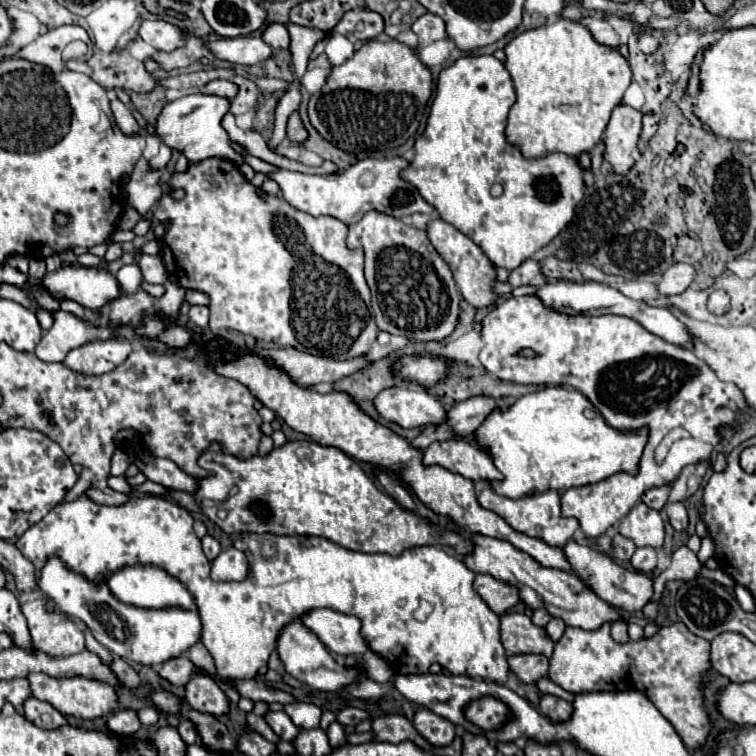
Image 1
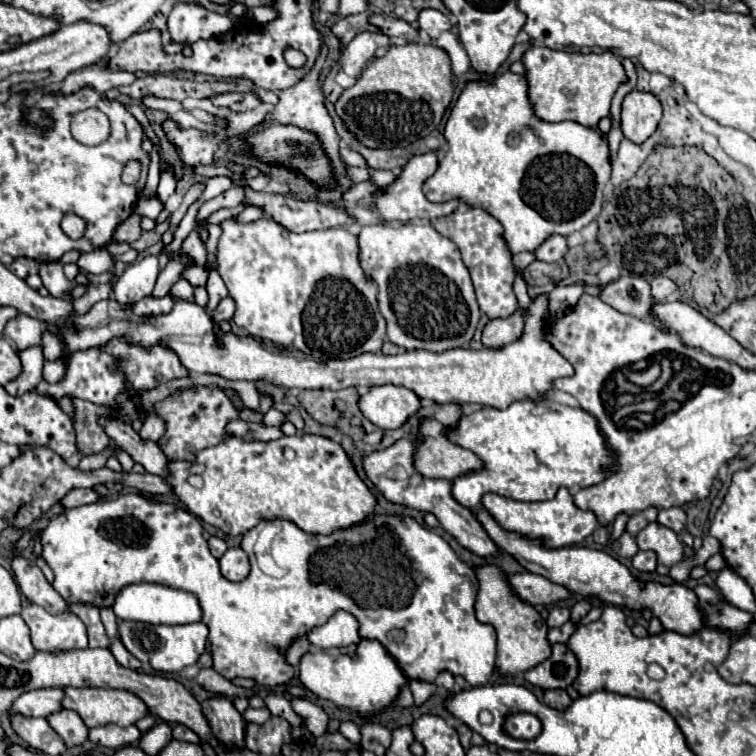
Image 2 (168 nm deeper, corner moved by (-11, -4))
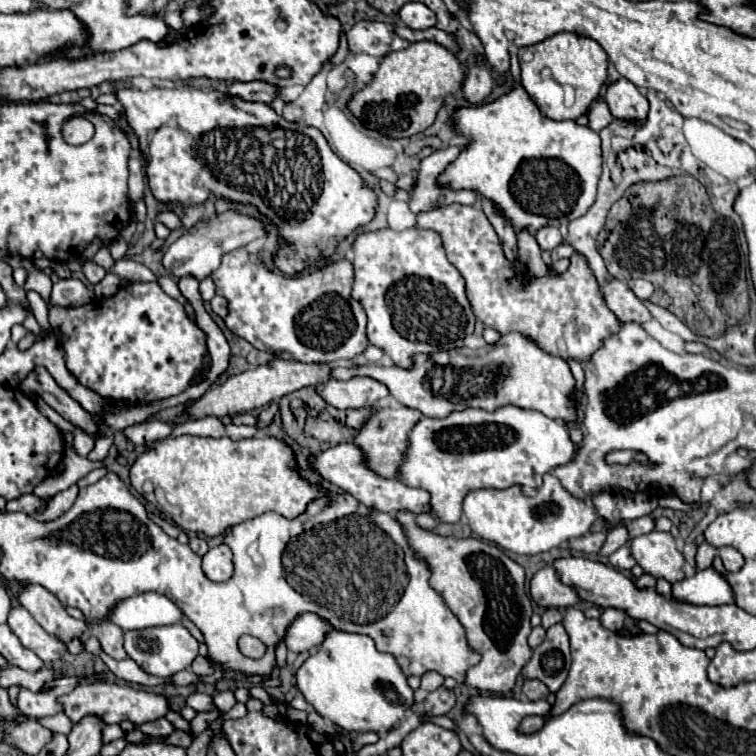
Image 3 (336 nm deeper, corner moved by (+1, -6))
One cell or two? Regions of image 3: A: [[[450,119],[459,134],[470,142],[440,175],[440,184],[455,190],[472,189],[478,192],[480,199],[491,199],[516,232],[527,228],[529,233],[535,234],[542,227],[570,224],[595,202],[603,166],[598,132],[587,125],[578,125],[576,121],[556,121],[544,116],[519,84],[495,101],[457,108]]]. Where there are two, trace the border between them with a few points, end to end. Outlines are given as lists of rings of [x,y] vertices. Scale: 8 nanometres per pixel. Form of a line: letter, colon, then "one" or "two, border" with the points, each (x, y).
A: one

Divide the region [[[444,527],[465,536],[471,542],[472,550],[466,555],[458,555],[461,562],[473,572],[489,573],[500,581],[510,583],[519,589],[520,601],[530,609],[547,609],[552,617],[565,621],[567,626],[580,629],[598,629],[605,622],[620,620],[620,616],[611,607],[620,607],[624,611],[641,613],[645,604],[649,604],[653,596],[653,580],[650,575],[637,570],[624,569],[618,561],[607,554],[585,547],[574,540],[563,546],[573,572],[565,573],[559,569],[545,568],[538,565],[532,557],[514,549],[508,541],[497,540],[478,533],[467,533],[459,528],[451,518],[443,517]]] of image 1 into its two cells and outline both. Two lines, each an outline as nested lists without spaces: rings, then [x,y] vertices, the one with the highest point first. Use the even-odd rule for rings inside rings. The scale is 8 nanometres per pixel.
[[[443,517],[442,521],[448,530],[465,536],[471,542],[470,553],[458,555],[461,562],[473,572],[489,573],[492,577],[517,587],[520,601],[530,609],[547,609],[552,617],[558,617],[558,619],[565,621],[567,626],[586,630],[598,629],[605,622],[620,620],[616,611],[593,591],[590,591],[589,587],[577,575],[538,565],[537,561],[527,553],[514,549],[508,541],[497,540],[494,537],[478,533],[464,532],[451,518]]]
[[[570,540],[563,546],[569,564],[577,577],[589,587],[602,601],[610,606],[620,607],[624,611],[636,614],[641,613],[645,604],[649,604],[653,596],[653,580],[650,575],[640,573],[637,570],[624,569],[618,561],[610,558],[607,554],[585,547],[574,540]]]

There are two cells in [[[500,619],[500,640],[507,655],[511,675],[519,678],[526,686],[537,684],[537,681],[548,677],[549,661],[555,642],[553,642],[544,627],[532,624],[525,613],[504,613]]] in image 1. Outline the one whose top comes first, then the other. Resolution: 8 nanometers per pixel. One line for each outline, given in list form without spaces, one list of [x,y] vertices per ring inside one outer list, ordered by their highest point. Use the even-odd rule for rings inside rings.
[[[504,613],[500,619],[500,640],[505,649],[507,658],[519,654],[545,655],[550,658],[553,654],[555,642],[553,642],[544,627],[532,624],[532,620],[525,613]]]
[[[519,654],[507,659],[511,675],[519,678],[526,686],[537,684],[537,681],[548,677],[550,658],[545,655]]]

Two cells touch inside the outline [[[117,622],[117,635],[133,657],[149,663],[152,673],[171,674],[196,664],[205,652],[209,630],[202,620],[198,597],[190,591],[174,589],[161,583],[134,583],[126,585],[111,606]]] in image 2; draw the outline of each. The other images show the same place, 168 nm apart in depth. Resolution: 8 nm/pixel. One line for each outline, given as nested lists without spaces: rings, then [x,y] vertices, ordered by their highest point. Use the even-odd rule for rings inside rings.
[[[134,583],[126,585],[111,606],[116,617],[130,621],[141,621],[152,625],[182,625],[202,620],[202,607],[198,597],[190,591],[174,589],[161,583]]]
[[[119,619],[117,635],[133,657],[143,663],[149,663],[152,673],[171,674],[180,672],[184,667],[196,664],[205,652],[209,630],[203,621],[182,625],[152,625],[141,621]]]

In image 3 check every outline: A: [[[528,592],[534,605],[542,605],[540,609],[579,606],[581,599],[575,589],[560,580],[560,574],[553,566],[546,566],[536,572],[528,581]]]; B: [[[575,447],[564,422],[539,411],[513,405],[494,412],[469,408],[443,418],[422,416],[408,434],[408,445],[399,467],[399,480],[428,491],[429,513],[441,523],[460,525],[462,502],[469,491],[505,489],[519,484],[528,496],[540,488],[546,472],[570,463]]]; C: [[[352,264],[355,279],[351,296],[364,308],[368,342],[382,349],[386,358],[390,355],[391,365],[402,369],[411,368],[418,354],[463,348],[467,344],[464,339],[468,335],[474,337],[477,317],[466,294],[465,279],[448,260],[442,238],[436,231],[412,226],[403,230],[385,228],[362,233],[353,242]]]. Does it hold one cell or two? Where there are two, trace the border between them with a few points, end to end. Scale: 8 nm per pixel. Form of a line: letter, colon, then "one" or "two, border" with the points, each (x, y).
A: one
B: one
C: one

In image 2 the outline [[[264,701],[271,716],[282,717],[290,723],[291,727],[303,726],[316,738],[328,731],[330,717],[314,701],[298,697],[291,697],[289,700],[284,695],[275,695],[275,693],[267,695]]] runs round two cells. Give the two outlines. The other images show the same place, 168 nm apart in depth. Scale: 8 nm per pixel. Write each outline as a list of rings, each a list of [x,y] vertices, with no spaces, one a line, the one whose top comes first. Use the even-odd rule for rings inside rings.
[[[270,693],[264,698],[264,703],[266,703],[266,708],[269,709],[271,716],[282,717],[288,721],[291,727],[304,726],[304,721],[300,715],[296,715],[295,711],[292,709],[290,700],[284,697],[284,695],[275,695],[275,693]]]
[[[291,697],[290,703],[296,715],[300,715],[304,721],[303,727],[308,729],[312,735],[317,738],[327,733],[330,717],[322,707],[306,698]]]

